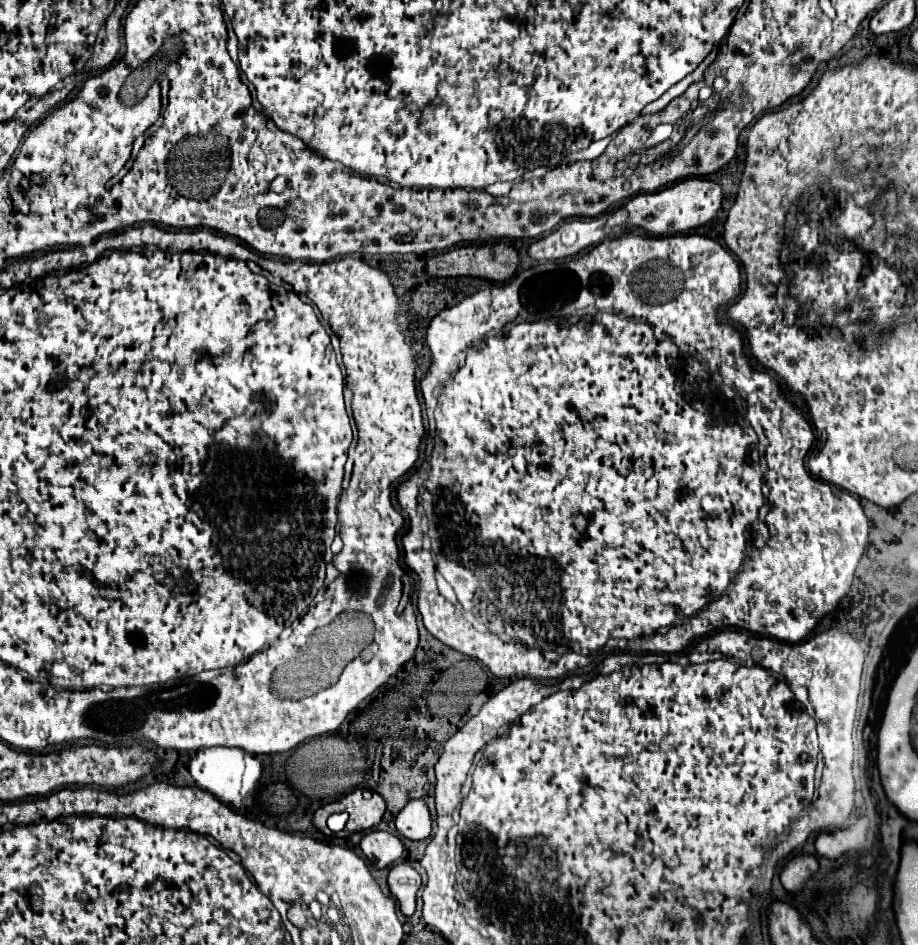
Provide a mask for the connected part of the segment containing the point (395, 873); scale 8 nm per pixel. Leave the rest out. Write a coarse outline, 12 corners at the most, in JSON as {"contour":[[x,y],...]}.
{"contour":[[408,863],[388,873],[388,887],[400,911],[410,917],[416,909],[420,873]]}

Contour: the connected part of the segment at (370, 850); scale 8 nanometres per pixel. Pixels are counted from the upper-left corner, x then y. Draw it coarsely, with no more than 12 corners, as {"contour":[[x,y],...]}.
{"contour":[[388,831],[362,837],[360,849],[380,869],[398,861],[404,841]]}

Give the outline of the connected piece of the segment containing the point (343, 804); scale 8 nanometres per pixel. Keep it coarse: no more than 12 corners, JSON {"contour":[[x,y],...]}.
{"contour":[[356,789],[318,809],[314,825],[326,833],[326,819],[348,811],[356,829],[380,823],[386,801],[376,791]]}

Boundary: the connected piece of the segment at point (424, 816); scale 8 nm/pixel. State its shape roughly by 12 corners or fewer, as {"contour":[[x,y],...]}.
{"contour":[[412,799],[396,817],[402,837],[420,841],[430,835],[430,811]]}

